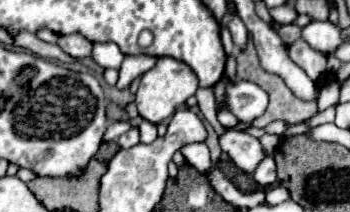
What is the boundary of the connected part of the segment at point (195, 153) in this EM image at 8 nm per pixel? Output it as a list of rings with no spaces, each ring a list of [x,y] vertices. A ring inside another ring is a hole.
[[[187,144],[180,149],[180,152],[197,172],[209,174],[213,162],[209,158],[209,148],[205,144]]]

